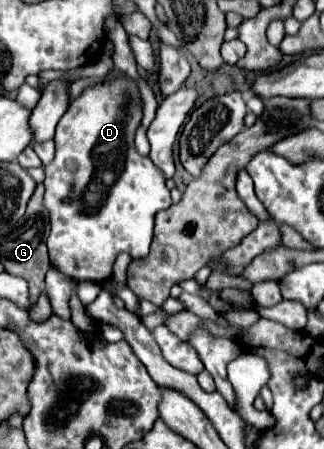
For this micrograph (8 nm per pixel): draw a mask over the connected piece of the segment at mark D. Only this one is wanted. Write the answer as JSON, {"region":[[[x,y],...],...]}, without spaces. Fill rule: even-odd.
{"region":[[[121,74],[113,80],[85,88],[69,106],[67,114],[61,118],[55,130],[55,160],[45,166],[45,206],[51,216],[51,234],[47,240],[51,266],[63,270],[73,282],[73,294],[69,300],[71,320],[81,332],[97,334],[99,326],[85,318],[85,308],[77,296],[77,284],[81,282],[107,282],[113,274],[113,262],[121,252],[127,252],[131,260],[145,258],[149,254],[149,244],[153,240],[155,214],[171,206],[169,188],[165,186],[165,176],[147,156],[139,156],[135,150],[135,132],[143,118],[143,100],[139,94],[139,84],[135,78]]]}

